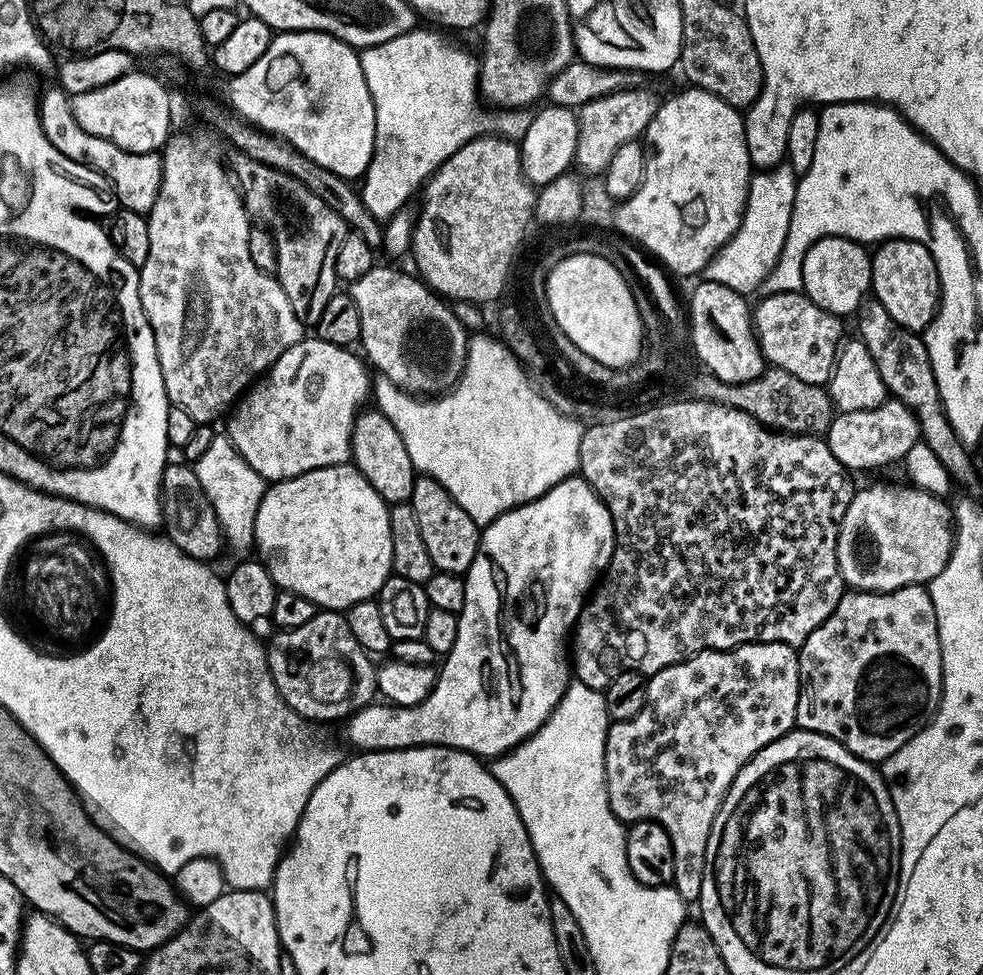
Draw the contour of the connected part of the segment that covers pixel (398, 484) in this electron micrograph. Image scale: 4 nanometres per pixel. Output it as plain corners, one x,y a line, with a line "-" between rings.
369,410
361,411
356,418
356,427
354,429
355,467
360,469
360,473
368,479
370,486
374,486
374,490
378,490
380,497
389,505
403,504
411,501
414,482
416,481
418,473
410,462
410,454
398,434
398,430
394,430
390,418
386,418
379,410
368,411

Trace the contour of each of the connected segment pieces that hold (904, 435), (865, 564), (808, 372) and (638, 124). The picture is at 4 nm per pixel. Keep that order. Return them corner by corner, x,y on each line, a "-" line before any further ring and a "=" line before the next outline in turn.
895,398
885,399
883,404
870,410
837,411
826,430
828,448
834,458
838,458
840,465
849,470
899,465
906,453
913,451
921,440
920,424
915,412
=
872,484
853,495
836,539
838,570
849,589
857,592
889,592
911,584
927,585
946,566
954,539
953,509
947,504
947,499
915,486
907,487
=
772,292
754,308
754,336
758,341
758,352
761,357
768,359
767,363
774,368
781,368
794,378
802,378
807,384
827,385
832,378
832,370
841,347
840,340
841,317
833,316
832,313
822,310
815,302
799,292
=
631,86
623,90
609,92
607,96
581,104
578,109
580,137
576,147
575,163
581,164
588,172
603,173
610,158
622,146
631,140
640,140
648,131
648,124
656,117
658,100
648,92
635,92

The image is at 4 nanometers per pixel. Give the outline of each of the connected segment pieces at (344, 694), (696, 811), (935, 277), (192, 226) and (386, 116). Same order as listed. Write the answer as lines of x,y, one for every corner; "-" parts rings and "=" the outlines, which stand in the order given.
320,610
298,630
280,630
266,647
268,672
280,697
305,721
340,720
373,703
377,695
373,657
350,634
347,615
=
741,644
739,648
729,648
727,650
709,650
700,652
697,656
691,656
690,659
682,661
680,664
672,664
668,668
664,668
660,672
651,673
648,676
648,704
638,710
638,714
629,720
614,720
608,725
608,733
606,734
606,750
604,751
604,769
606,770
606,790
610,798
610,810
614,810
614,814
622,822
635,822
638,820
653,820
658,822
670,834
670,842
674,846
674,858
676,859
676,879
674,887
677,894
685,900
685,902
696,902
700,899
700,891
702,890
702,878
704,877
704,867
706,866
706,842
710,838
710,830
714,826
714,818
718,814
718,810
724,801
724,795
728,793
728,787
734,782
734,778
742,770
742,766
746,766
748,759
754,754
758,754
758,750
762,750
770,742
774,742
778,738
782,738
785,734
796,728
796,711
798,710
798,694
800,693
800,658
797,649
791,644
=
897,238
883,241
875,251
871,253
871,291
875,299
880,300
882,306
886,306
894,322
910,329
911,332
923,333
935,318
940,303
940,275
936,272
936,263
930,250
917,240
=
173,135
164,145
160,193
146,219
150,238
148,256
204,256
198,298
204,302
204,424
212,424
220,415
223,417
290,346
305,339
306,328
294,314
294,306
290,306
290,298
286,298
275,275
254,266
253,221
244,209
242,193
229,169
227,172
214,157
200,152
190,137
=
413,30
404,32
398,38
387,40
381,44
376,44
372,48
363,49
360,52
360,65
364,71
364,77
368,83
368,89
372,95
372,101
376,107
376,155
372,158
372,165
368,167
366,179
363,181
364,189
359,189
360,200
365,204
366,210
373,215
373,218
379,222
391,221
396,213
405,207
404,203
411,198
412,195
421,191
422,185
427,181
428,177
441,168
452,155
454,155
463,144
468,144
472,140
477,139
492,124
492,120
488,116
480,113
480,108
476,105
476,96
478,100
478,64
474,59
471,60
464,52
444,52
444,44
432,32
419,32

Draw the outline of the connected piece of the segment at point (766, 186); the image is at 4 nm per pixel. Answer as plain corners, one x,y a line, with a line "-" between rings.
787,162
757,171
749,179
748,203
740,225
731,239
708,261
702,273
704,280
718,282
743,296
750,295
750,292
765,283
788,237
797,179
797,173

